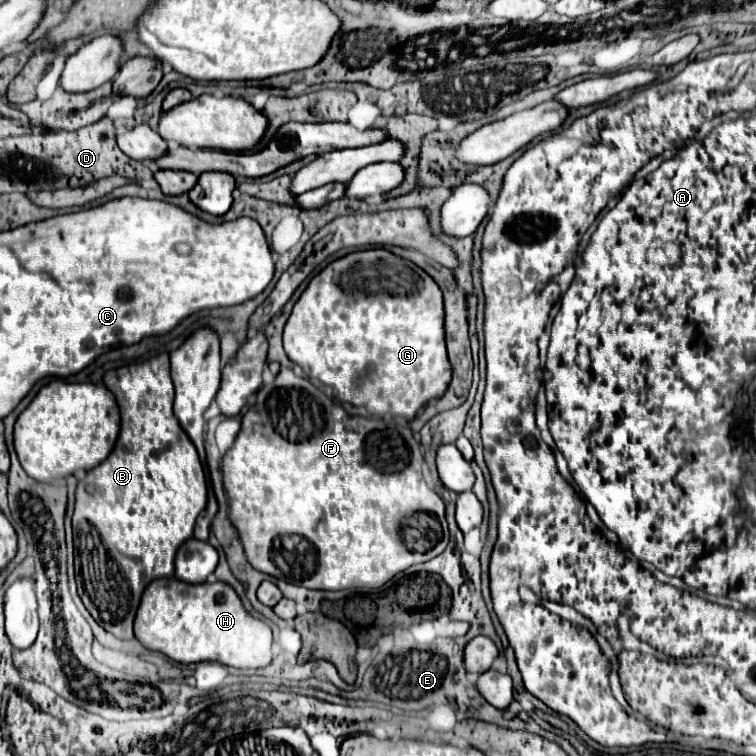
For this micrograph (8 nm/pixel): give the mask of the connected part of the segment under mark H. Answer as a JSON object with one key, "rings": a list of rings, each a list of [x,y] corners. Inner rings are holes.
{"rings":[[[177,578],[151,580],[135,616],[135,636],[145,648],[163,652],[181,664],[213,660],[233,668],[263,668],[271,662],[271,628],[263,620],[253,618],[225,582],[185,584]]]}

